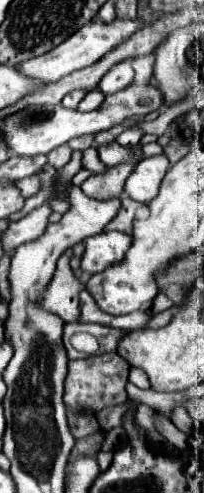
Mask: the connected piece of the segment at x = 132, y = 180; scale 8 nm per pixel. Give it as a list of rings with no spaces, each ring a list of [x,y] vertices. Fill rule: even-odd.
[[[165,154],[143,158],[125,182],[127,196],[141,204],[149,204],[159,194],[159,186],[169,168],[171,162],[167,160]]]

